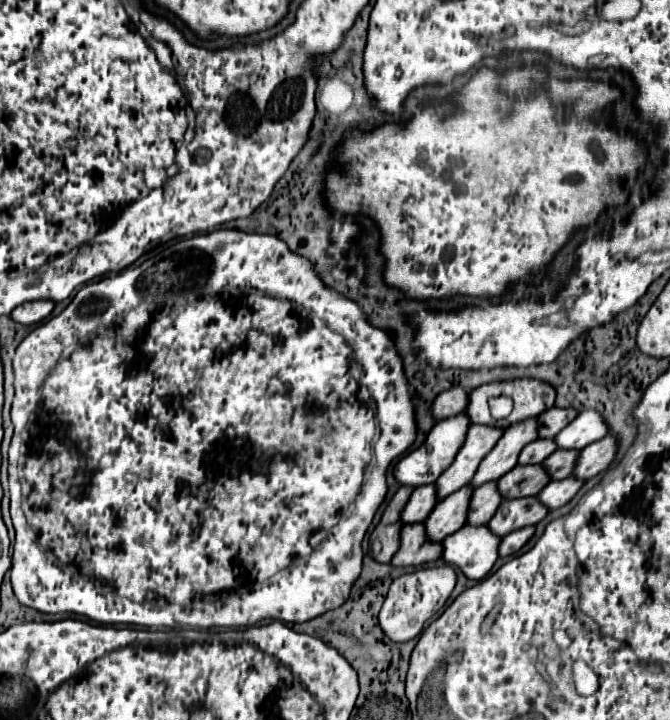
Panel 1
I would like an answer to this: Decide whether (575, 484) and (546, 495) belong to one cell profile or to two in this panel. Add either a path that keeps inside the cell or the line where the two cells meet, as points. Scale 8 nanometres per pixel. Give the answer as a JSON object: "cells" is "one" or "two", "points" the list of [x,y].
{"cells":"one","points":[[572,485]]}

